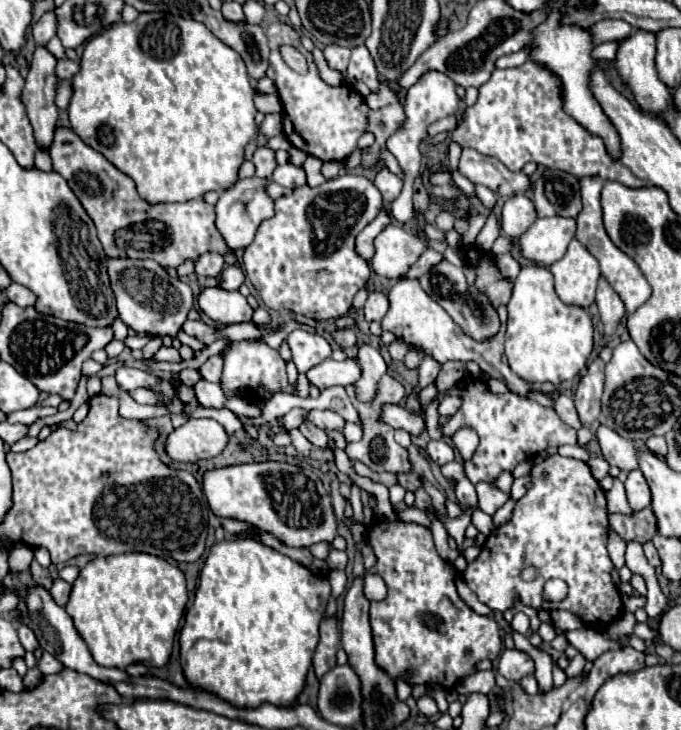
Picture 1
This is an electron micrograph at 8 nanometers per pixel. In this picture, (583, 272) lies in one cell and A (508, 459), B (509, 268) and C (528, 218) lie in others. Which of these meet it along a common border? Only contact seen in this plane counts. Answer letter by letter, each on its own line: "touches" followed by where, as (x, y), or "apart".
A: apart
B: apart
C: apart

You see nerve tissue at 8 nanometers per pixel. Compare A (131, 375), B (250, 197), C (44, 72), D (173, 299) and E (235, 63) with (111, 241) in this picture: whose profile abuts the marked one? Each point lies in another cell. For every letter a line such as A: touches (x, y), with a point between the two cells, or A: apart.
A: apart
B: touches (219, 231)
C: touches (52, 138)
D: touches (138, 258)
E: touches (127, 174)

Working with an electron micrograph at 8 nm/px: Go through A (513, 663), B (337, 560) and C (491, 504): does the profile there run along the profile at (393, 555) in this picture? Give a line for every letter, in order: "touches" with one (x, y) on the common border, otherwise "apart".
A: touches (499, 655)
B: apart
C: apart

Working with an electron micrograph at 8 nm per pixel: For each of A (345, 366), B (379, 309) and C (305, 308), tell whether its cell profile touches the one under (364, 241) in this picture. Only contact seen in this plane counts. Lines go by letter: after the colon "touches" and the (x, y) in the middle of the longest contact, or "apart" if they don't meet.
A: apart
B: apart
C: touches (360, 232)

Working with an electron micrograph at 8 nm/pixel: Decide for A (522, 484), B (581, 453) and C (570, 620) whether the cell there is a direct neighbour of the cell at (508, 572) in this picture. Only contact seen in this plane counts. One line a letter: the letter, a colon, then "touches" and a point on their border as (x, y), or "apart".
A: touches (527, 489)
B: touches (570, 457)
C: touches (569, 612)

